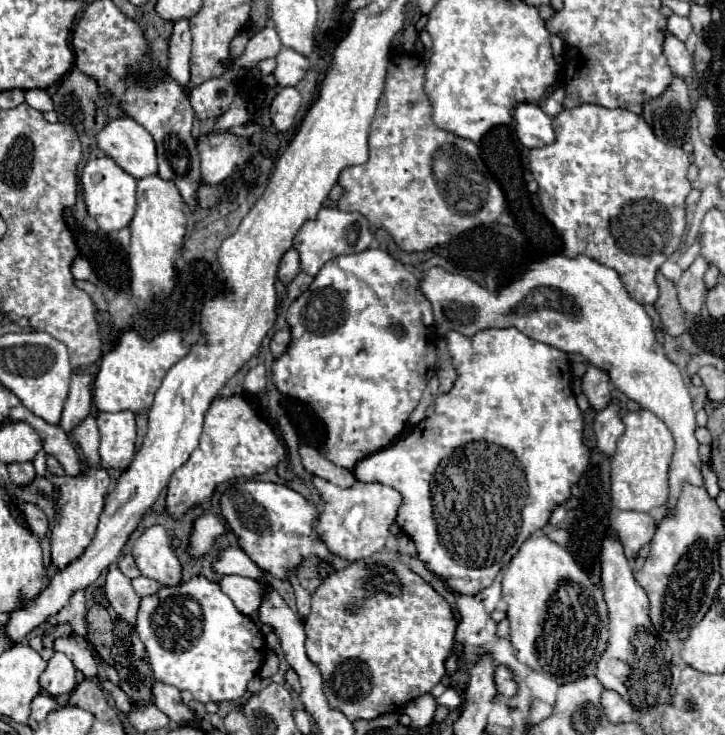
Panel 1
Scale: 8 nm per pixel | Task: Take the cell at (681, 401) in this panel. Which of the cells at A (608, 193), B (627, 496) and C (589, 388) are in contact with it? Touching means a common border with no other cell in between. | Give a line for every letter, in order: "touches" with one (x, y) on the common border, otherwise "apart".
A: touches (609, 267)
B: touches (673, 448)
C: touches (604, 372)

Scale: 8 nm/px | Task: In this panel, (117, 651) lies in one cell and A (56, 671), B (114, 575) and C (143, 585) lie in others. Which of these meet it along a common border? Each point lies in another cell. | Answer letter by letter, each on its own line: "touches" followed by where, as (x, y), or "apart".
A: apart
B: touches (123, 619)
C: apart

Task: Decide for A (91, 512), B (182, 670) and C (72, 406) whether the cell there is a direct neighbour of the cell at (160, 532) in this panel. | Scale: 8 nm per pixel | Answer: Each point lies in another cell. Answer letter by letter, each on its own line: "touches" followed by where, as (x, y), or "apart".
A: apart
B: touches (172, 585)
C: apart

